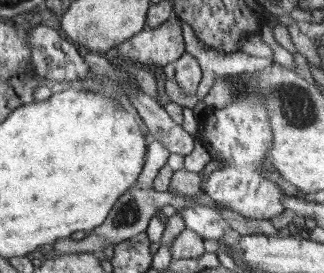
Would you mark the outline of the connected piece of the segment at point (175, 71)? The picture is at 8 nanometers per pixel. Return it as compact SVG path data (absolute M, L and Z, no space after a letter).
M185 52L177 61L170 62L163 67L165 78L175 80L181 88L183 94L191 96L196 94L199 83L201 82L201 67L197 59L189 52Z

